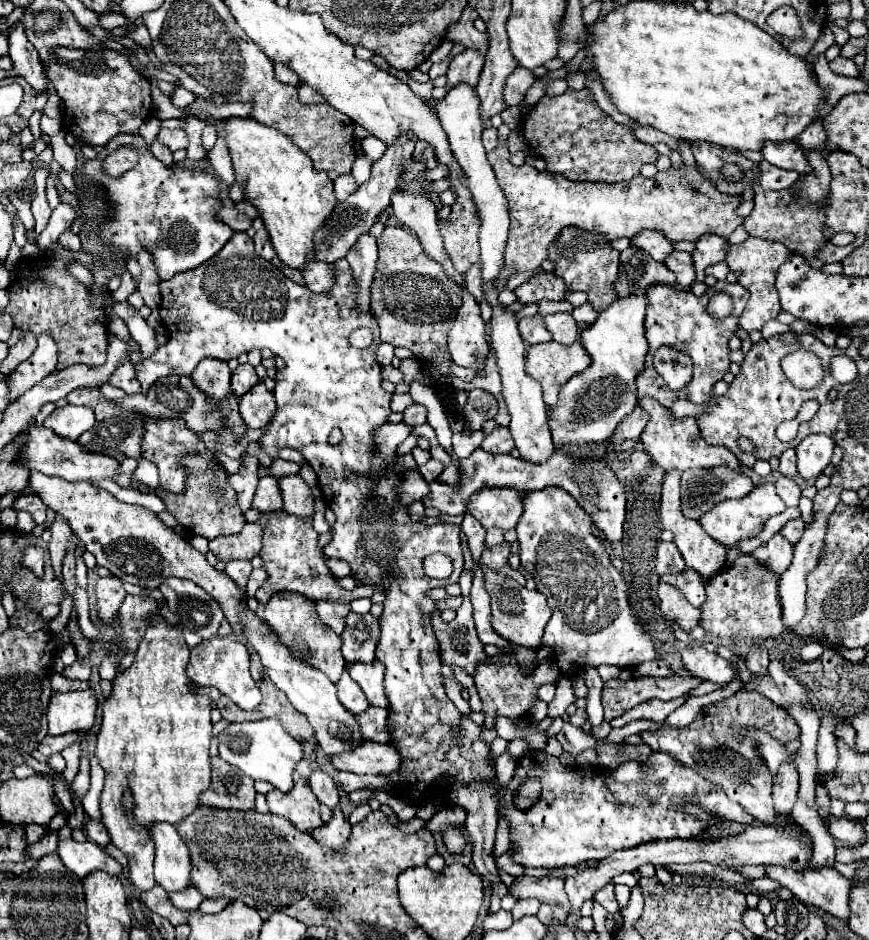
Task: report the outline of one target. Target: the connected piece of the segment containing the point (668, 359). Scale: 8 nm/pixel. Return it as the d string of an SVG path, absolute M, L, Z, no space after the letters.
M660 347L654 355L654 369L672 391L684 389L692 379L690 357L676 347Z

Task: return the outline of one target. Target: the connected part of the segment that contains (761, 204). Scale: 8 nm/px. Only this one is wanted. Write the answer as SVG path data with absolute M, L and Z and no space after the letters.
M812 151L808 155L808 161L812 165L812 173L804 175L794 187L782 189L782 191L762 191L759 185L758 165L752 167L754 185L754 209L744 219L744 229L752 237L762 237L766 241L780 241L784 243L792 253L798 253L806 259L812 259L818 255L822 243L826 243L826 237L822 237L822 227L826 221L826 199L830 195L830 167L826 159Z

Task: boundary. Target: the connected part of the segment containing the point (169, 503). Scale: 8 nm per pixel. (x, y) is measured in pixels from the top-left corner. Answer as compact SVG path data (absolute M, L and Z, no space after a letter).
M202 455L188 457L184 463L192 471L192 475L188 475L188 487L184 493L176 495L176 493L164 491L162 487L156 489L156 495L166 503L166 509L176 517L178 523L182 523L194 535L214 539L218 535L238 533L246 521L244 521L242 511L238 509L236 491L230 487L224 473L220 473L218 469L210 469L210 465L206 463L206 459Z

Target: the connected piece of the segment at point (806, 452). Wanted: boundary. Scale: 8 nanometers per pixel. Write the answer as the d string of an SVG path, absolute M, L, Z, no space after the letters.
M822 433L808 435L796 447L798 473L804 479L816 479L822 473L822 469L830 463L832 451L834 451L834 441L828 435Z

